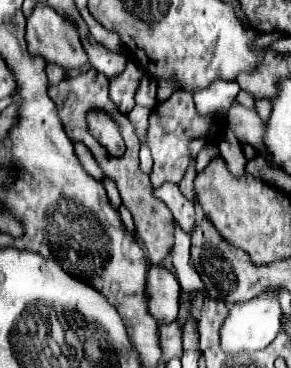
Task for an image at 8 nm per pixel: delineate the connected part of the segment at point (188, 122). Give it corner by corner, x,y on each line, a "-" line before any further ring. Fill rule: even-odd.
178,92
172,94
167,100
155,106
149,118
148,134
146,134
146,146
150,148
150,154
154,158
154,172
150,176
150,182
154,188
162,186
164,182
174,182
178,184
184,176
184,170
190,162
190,150
188,150
188,142
210,134
210,142
214,144
214,132
208,132
216,126
216,122
212,118
202,118
198,116
194,102
192,102
192,94
188,92

